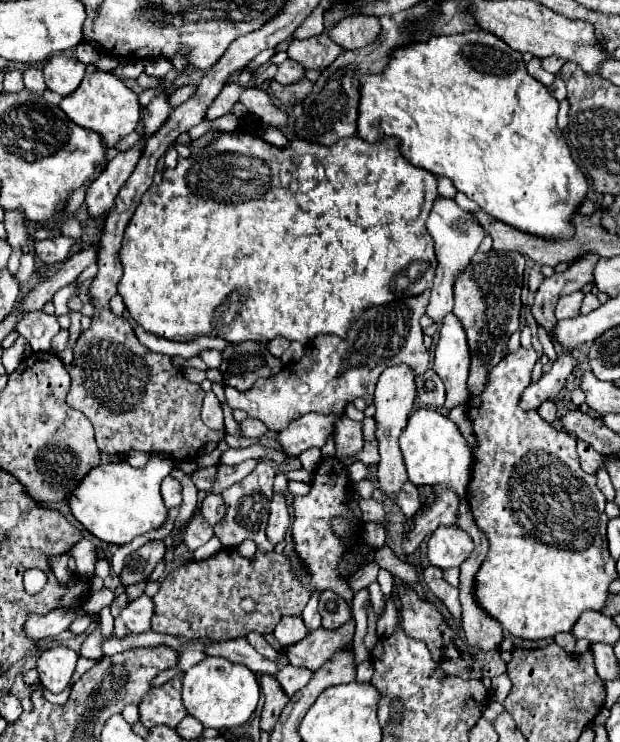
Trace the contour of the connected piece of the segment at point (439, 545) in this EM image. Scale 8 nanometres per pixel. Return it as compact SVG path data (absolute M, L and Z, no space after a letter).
M456 526L438 528L428 540L430 564L438 568L460 568L460 564L474 552L474 540Z

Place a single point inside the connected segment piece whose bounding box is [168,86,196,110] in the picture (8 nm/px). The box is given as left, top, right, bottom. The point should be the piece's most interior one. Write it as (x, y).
(181, 95)

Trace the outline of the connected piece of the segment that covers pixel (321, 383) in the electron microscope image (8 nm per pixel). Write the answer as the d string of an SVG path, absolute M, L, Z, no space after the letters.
M430 290L422 292L422 296L412 296L412 298L402 298L402 300L394 300L386 306L374 306L368 308L352 326L352 330L348 332L346 340L340 340L338 336L318 336L312 340L312 344L308 344L306 354L302 356L302 360L298 360L296 364L288 364L284 370L268 380L258 380L250 390L240 392L234 388L226 388L226 402L230 408L240 408L244 412L248 412L250 418L260 418L270 430L280 432L282 428L286 428L286 424L290 424L292 420L298 420L300 416L304 416L306 412L334 412L340 414L346 406L346 402L354 400L354 398L364 398L366 404L370 404L372 400L372 392L376 386L378 376L394 364L408 364L414 368L414 372L422 374L428 368L428 350L424 346L424 334L420 328L420 318L426 314L426 304L430 300Z

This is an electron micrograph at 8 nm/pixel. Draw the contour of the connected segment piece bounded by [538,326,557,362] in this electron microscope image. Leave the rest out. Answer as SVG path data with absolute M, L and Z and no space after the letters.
M538 326L538 338L542 345L544 354L549 358L551 362L555 361L557 353L555 352L552 338L548 335L547 331L541 326Z

